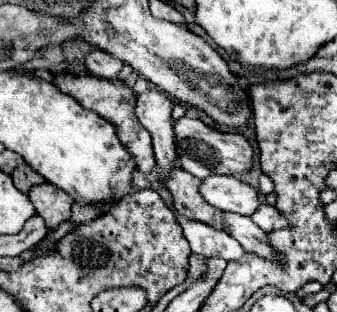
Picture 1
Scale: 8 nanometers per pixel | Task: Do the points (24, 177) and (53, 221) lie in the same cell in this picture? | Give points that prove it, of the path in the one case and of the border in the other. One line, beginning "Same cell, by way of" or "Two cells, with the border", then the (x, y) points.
Two cells, with the border (28, 195), (31, 191), (31, 188), (44, 184), (46, 181)

